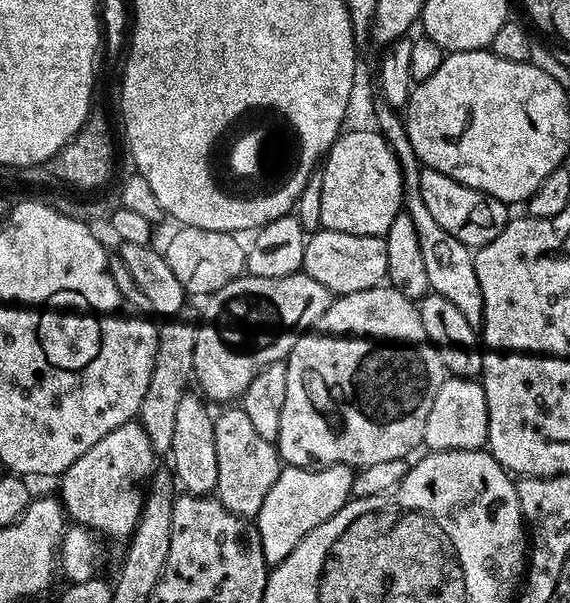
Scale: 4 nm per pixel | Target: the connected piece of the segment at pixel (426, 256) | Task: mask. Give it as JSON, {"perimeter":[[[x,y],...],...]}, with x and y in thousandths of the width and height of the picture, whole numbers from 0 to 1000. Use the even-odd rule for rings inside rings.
{"perimeter":[[[672,169],[661,171],[658,217],[684,242],[691,262],[702,277],[707,308],[707,350],[716,353],[716,360],[726,367],[726,381],[733,386],[733,410],[740,415],[740,436],[747,441],[747,461],[753,479],[775,494],[784,494],[788,501],[796,501],[796,507],[818,521],[818,534],[837,541],[847,539],[849,509],[846,507],[846,474],[839,474],[839,454],[832,454],[830,413],[821,411],[796,388],[788,388],[768,375],[768,368],[756,358],[747,335],[740,335],[740,315],[737,308],[739,269],[726,255],[726,242],[719,242],[719,222],[709,207],[709,194],[696,181]]]}

